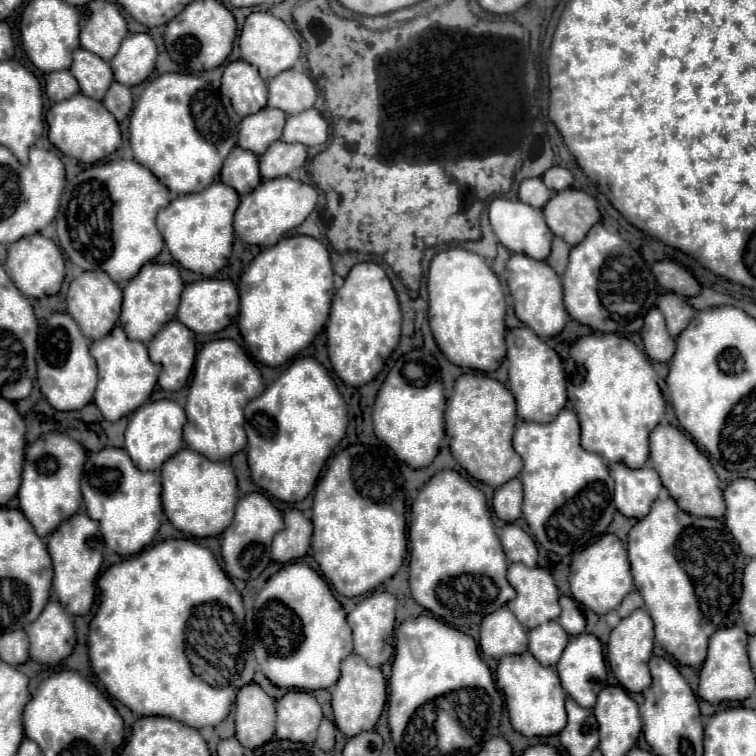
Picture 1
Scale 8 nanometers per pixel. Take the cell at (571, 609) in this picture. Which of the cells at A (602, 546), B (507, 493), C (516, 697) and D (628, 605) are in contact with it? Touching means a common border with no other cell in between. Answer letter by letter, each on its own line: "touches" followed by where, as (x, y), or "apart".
A: touches (578, 603)
B: apart
C: apart
D: apart

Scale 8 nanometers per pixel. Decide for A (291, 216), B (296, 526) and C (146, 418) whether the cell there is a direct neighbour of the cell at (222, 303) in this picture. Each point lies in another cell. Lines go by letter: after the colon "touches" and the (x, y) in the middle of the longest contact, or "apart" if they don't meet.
A: apart
B: apart
C: apart

